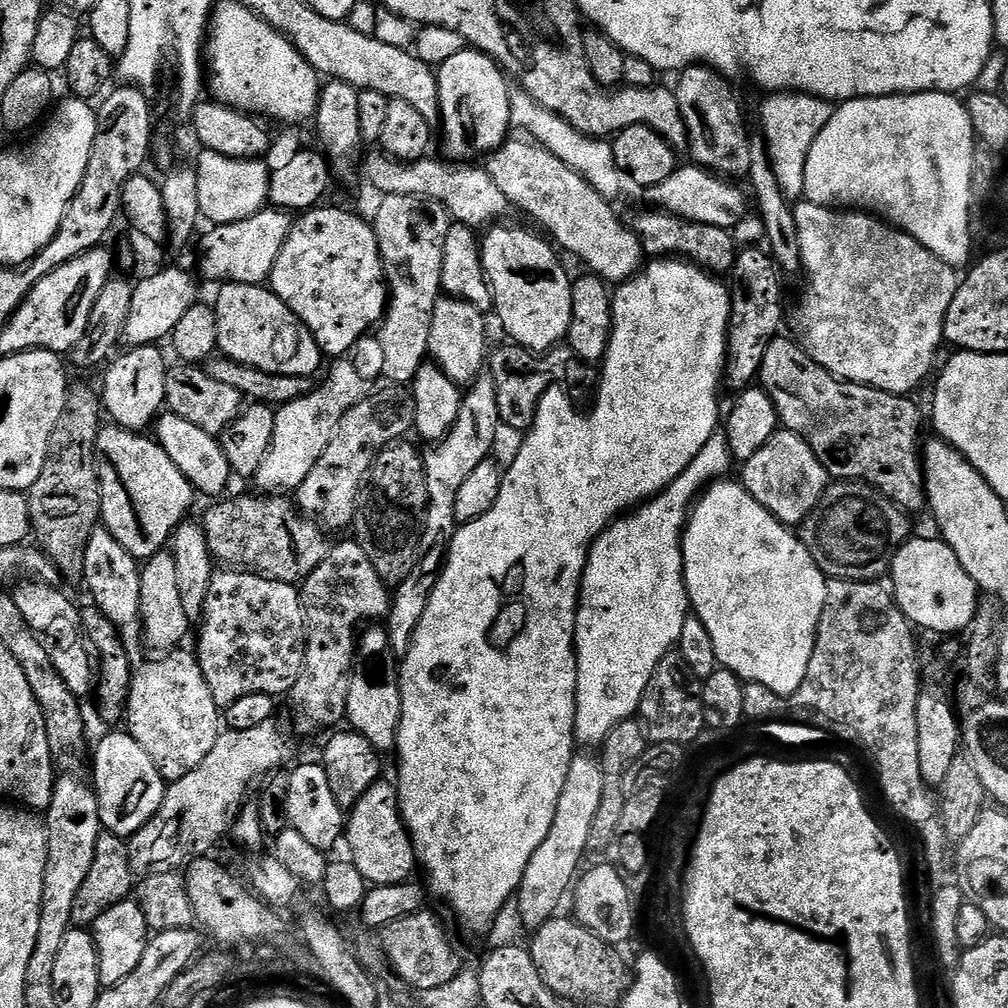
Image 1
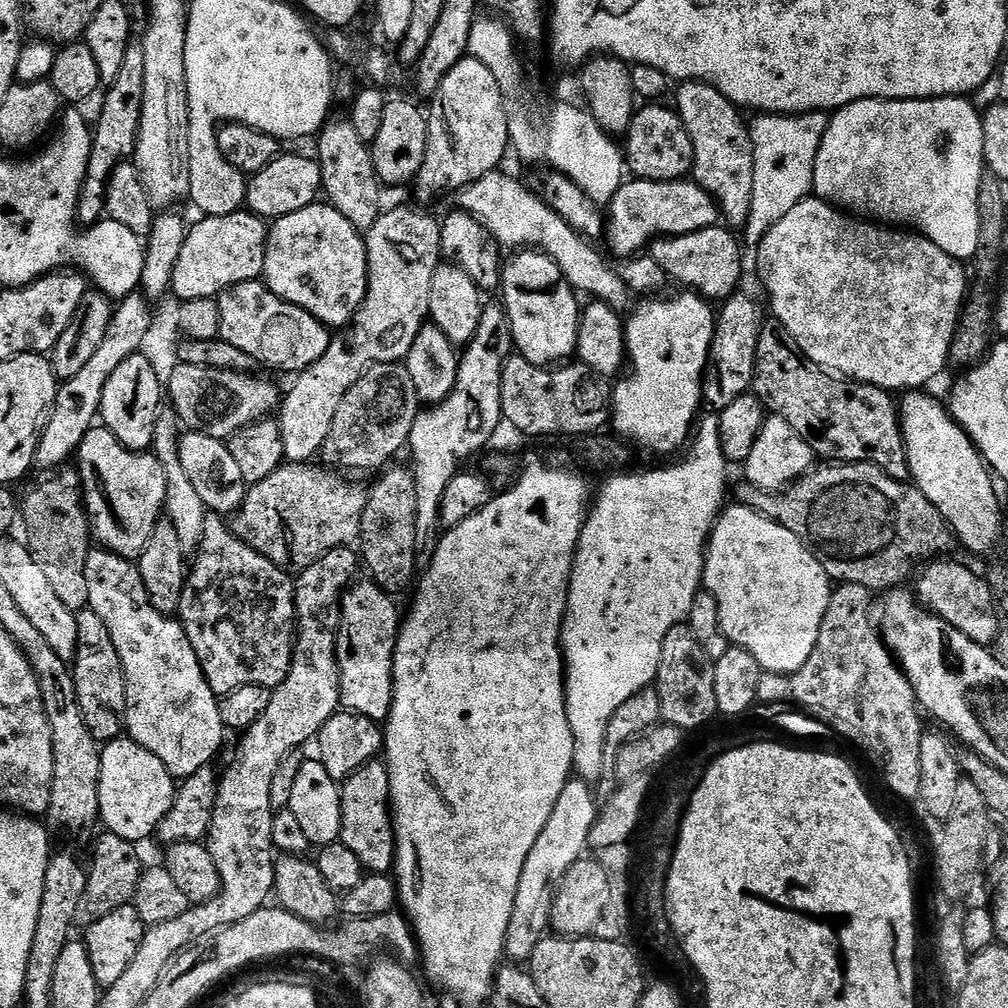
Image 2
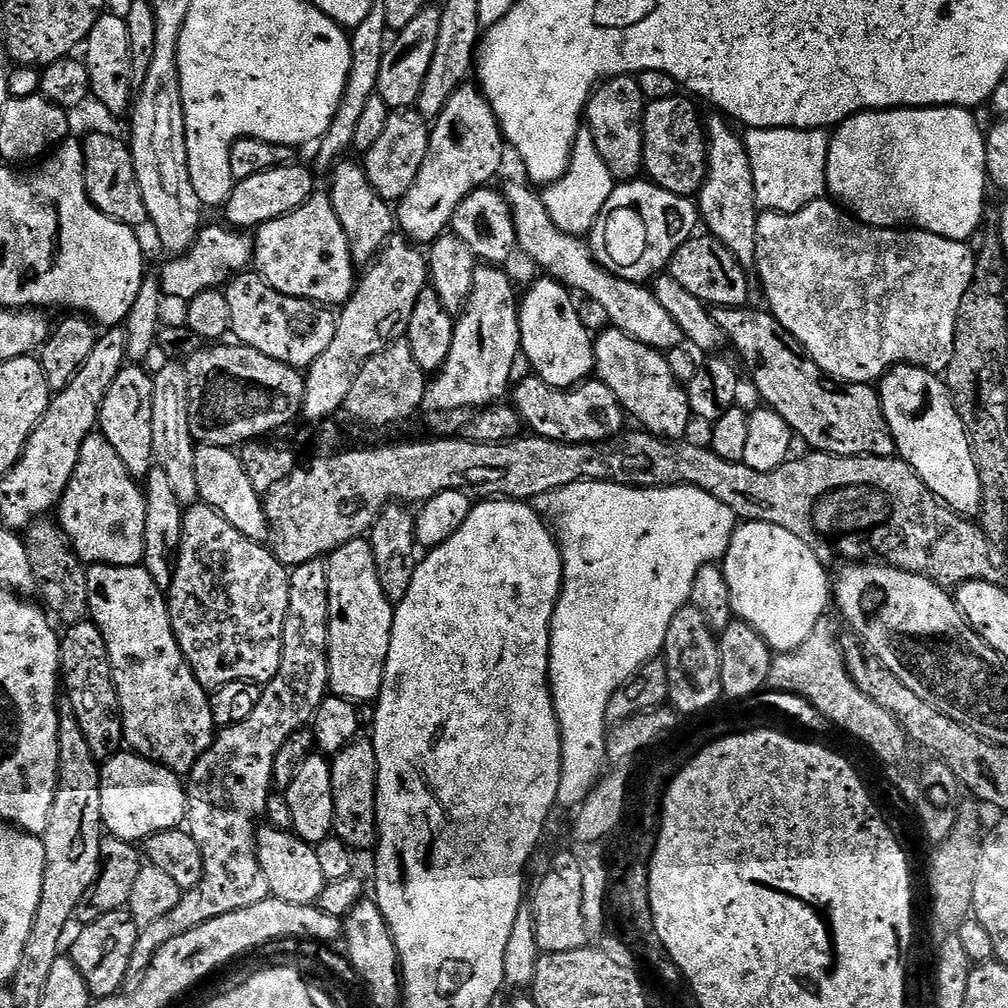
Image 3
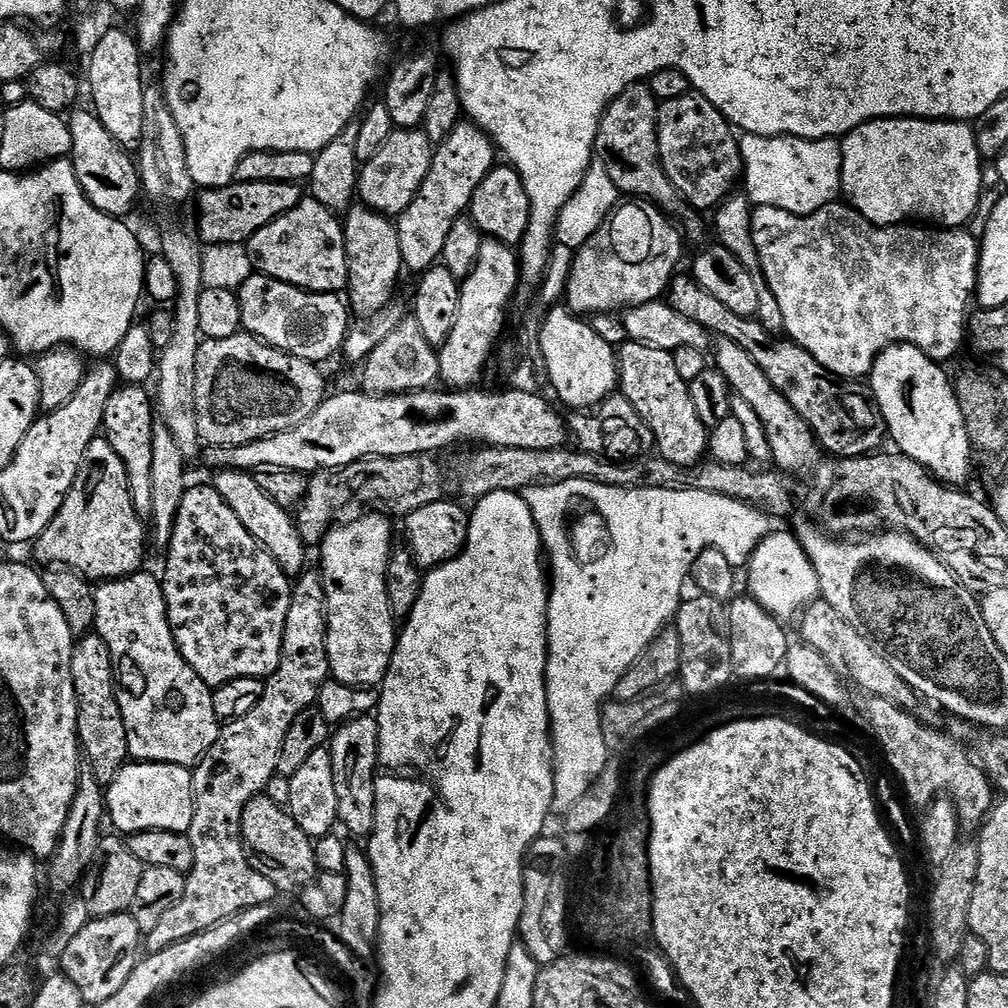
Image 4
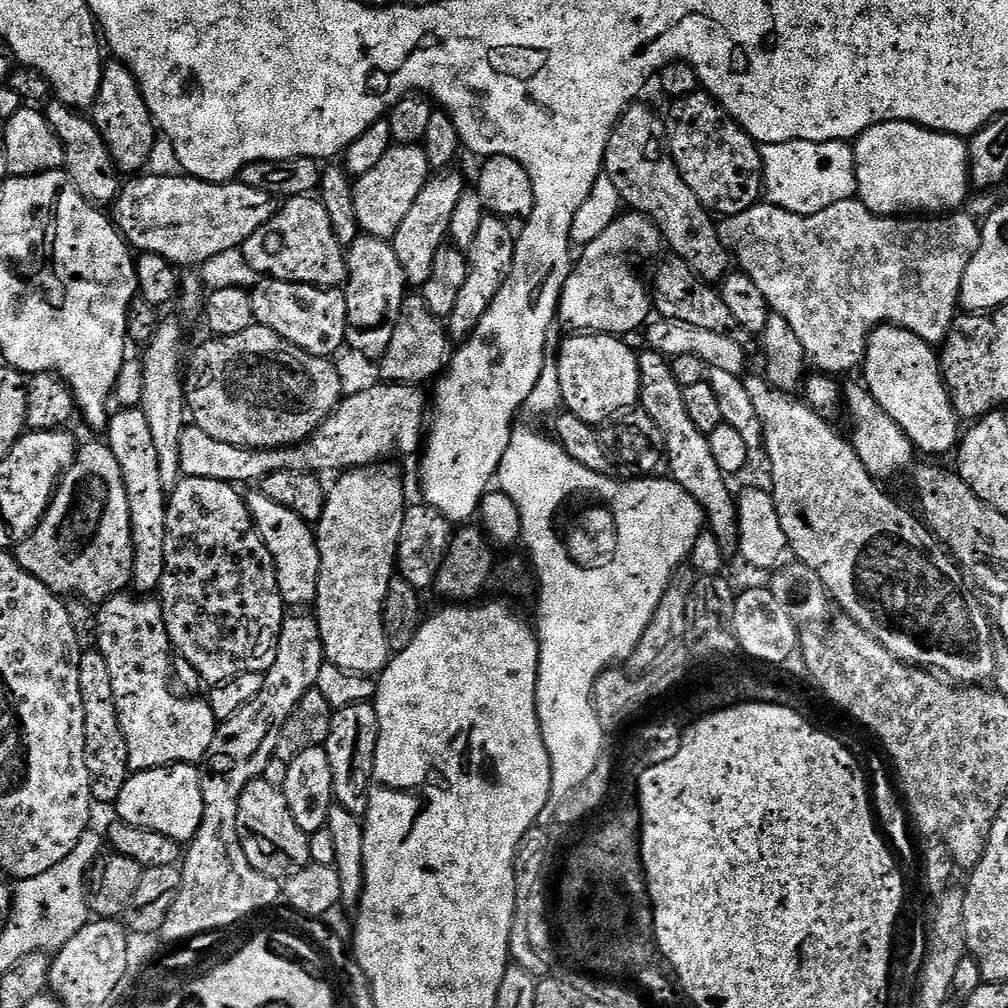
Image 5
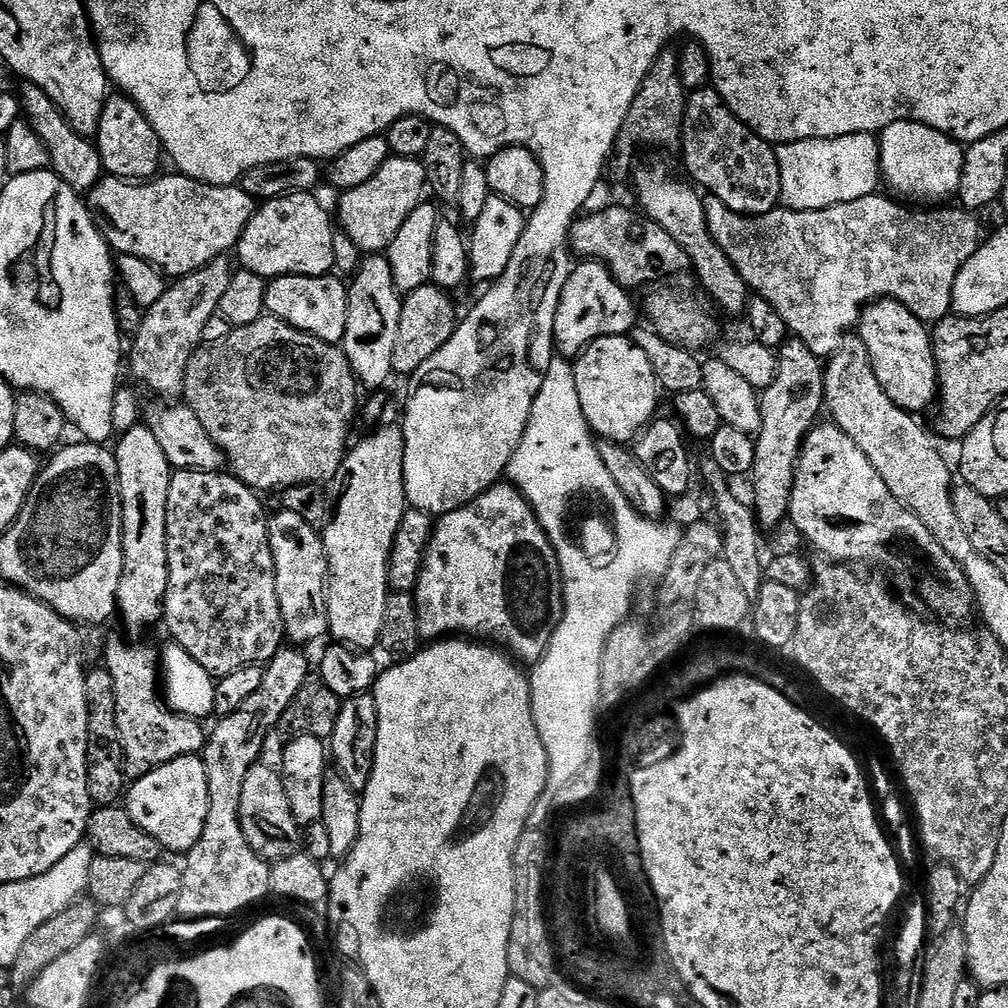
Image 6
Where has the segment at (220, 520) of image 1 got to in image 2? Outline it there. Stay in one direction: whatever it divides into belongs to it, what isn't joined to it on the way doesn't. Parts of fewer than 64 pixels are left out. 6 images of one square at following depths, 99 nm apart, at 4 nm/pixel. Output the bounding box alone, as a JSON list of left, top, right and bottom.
[230,462,368,574]

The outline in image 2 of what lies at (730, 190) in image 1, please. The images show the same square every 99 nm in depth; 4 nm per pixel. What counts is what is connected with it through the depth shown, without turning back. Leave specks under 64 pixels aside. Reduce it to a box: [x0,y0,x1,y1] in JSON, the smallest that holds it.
[603,179,718,258]

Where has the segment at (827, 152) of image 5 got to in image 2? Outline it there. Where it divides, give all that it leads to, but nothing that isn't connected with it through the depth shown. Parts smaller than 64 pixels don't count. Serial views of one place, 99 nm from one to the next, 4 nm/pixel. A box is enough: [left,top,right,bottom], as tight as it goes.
[742,112,830,246]

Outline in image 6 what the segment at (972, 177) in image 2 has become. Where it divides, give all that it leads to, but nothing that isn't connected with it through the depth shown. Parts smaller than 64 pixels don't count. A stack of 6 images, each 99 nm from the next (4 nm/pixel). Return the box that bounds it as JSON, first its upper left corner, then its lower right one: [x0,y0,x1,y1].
[879,120,964,202]

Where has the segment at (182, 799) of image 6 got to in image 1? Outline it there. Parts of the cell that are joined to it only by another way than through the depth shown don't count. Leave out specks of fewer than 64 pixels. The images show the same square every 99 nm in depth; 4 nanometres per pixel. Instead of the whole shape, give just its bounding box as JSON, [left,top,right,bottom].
[94,730,166,838]

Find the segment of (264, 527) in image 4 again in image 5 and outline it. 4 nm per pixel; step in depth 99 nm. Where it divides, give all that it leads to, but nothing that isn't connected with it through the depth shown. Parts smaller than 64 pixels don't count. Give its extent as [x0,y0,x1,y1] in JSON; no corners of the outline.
[246,490,320,610]

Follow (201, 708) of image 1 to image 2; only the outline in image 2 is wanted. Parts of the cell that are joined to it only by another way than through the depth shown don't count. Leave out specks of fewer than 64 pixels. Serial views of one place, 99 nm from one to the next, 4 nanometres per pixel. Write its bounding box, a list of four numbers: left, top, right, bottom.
[86,546,226,778]

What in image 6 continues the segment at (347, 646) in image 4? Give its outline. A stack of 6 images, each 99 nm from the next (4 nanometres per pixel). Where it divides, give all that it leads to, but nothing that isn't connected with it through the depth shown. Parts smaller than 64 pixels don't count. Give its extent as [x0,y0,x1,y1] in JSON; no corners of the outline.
[322,424,406,650]

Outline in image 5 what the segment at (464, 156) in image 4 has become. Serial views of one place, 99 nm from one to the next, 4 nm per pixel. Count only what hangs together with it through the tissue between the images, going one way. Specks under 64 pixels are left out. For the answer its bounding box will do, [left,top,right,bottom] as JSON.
[390,170,466,286]

